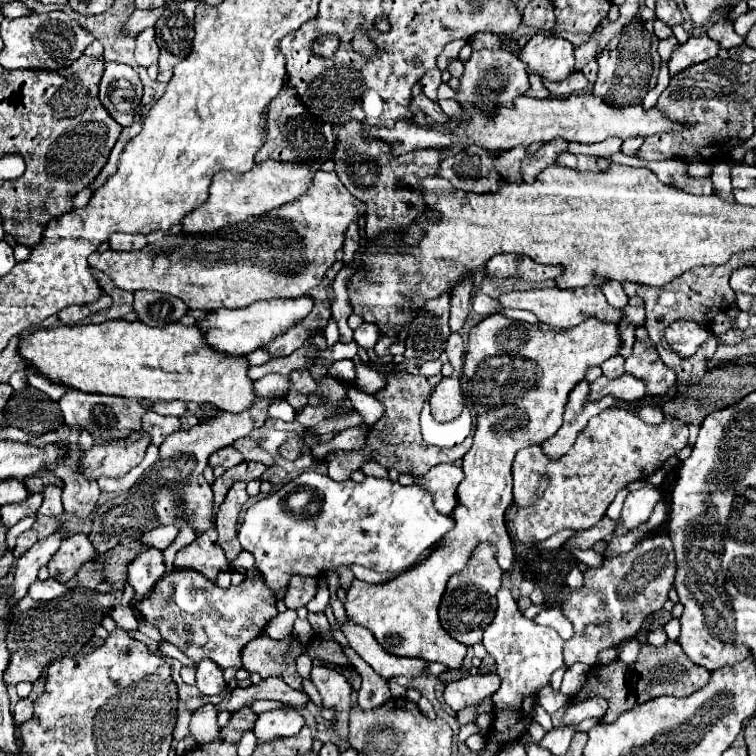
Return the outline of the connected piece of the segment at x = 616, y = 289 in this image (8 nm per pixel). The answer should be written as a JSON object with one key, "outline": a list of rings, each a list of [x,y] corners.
{"outline":[[[604,281],[604,283],[600,283],[598,287],[600,287],[600,291],[602,291],[604,297],[606,297],[606,301],[608,301],[612,307],[622,309],[622,307],[628,303],[628,297],[626,297],[626,293],[624,293],[624,289],[622,289],[622,285],[620,285],[618,281]]]}

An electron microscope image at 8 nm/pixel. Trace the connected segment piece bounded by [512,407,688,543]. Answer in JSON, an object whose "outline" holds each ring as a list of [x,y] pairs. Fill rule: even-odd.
{"outline":[[[608,407],[606,411],[602,411],[600,415],[596,415],[588,421],[588,425],[576,437],[570,451],[566,455],[562,455],[560,459],[550,459],[542,451],[540,445],[520,449],[516,453],[514,467],[512,467],[514,503],[518,507],[514,521],[512,521],[516,539],[522,543],[538,543],[538,541],[544,541],[550,535],[564,531],[564,529],[578,531],[578,529],[594,527],[604,517],[608,505],[614,501],[614,497],[620,489],[624,489],[632,481],[648,479],[648,475],[656,473],[668,461],[668,457],[676,455],[686,445],[688,445],[688,427],[684,421],[680,421],[676,417],[664,417],[662,423],[648,425],[642,421],[638,411],[630,411],[630,409],[622,409],[622,407]],[[542,479],[546,479],[548,487],[542,493],[538,493]]]}

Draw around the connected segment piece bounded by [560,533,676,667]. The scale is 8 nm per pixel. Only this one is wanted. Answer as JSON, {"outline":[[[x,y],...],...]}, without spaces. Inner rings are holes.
{"outline":[[[666,533],[644,539],[638,547],[616,557],[604,557],[598,569],[584,571],[584,585],[580,589],[564,587],[562,613],[574,625],[572,639],[564,641],[564,665],[574,663],[594,665],[602,649],[618,647],[622,641],[636,637],[642,623],[662,609],[668,599],[668,589],[674,585],[674,549]]]}

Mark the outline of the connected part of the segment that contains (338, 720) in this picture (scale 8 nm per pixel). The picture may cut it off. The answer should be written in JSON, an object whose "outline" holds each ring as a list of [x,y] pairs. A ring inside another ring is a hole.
{"outline":[[[314,665],[310,671],[310,681],[318,687],[324,707],[336,707],[334,727],[340,737],[348,735],[348,711],[350,711],[350,685],[342,673],[328,665]]]}

